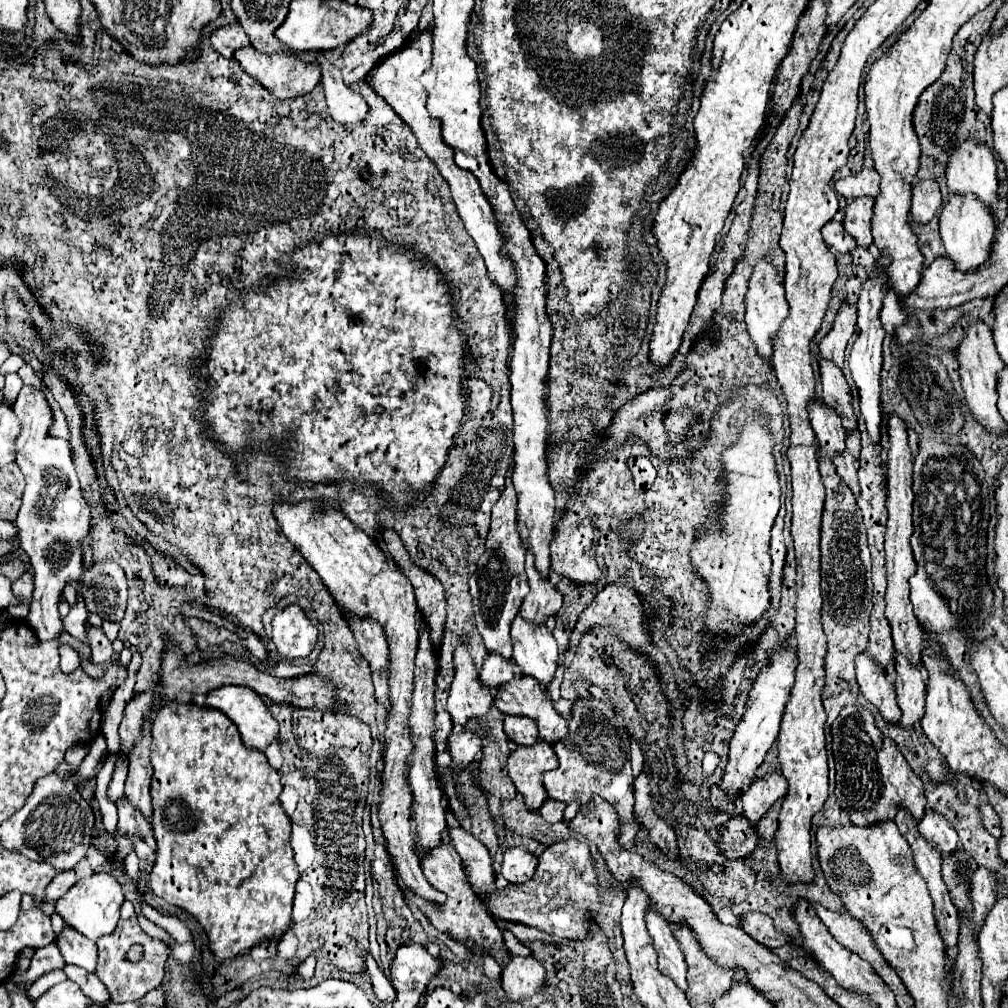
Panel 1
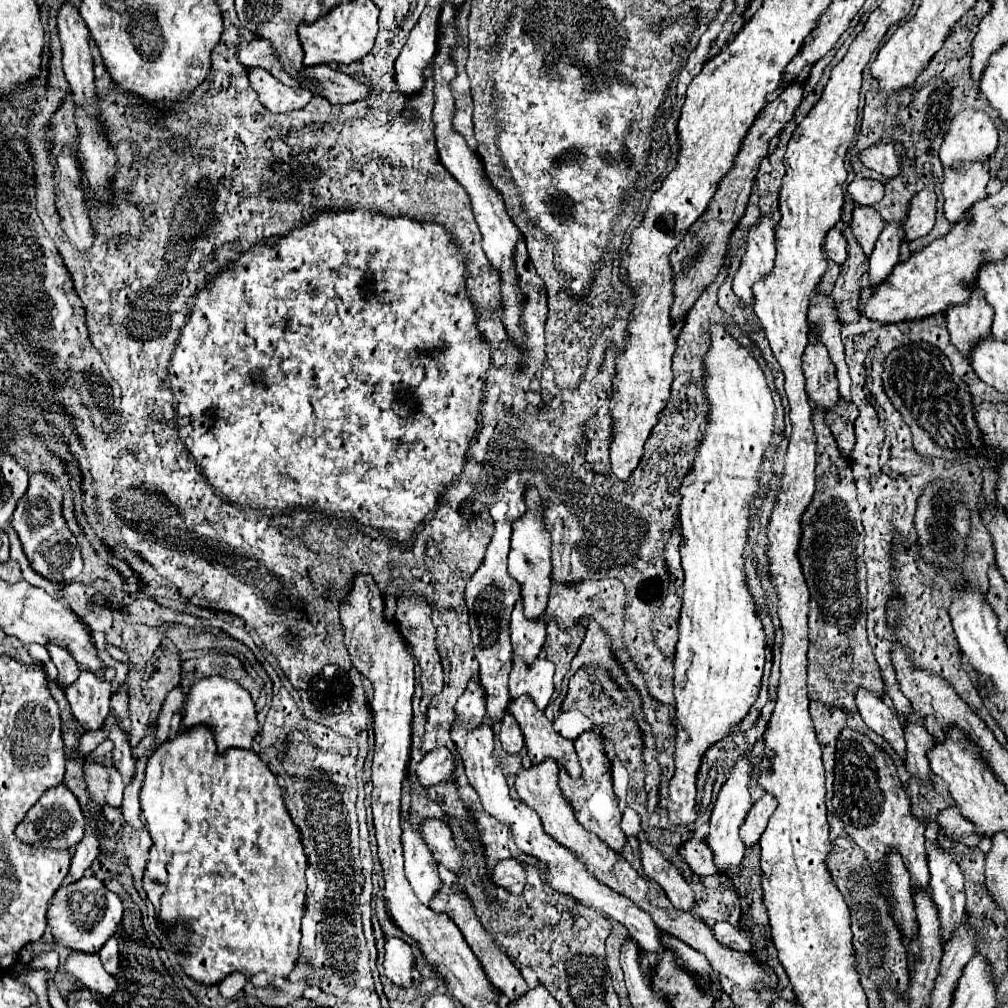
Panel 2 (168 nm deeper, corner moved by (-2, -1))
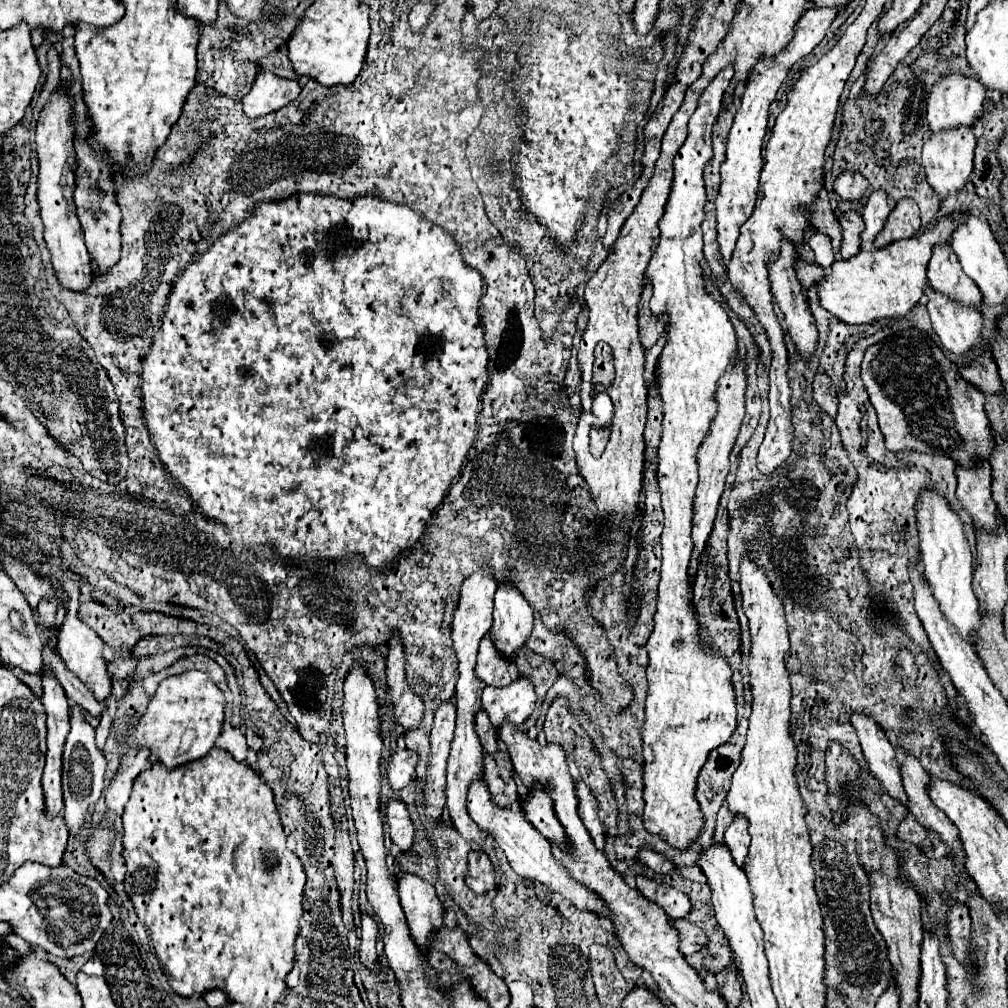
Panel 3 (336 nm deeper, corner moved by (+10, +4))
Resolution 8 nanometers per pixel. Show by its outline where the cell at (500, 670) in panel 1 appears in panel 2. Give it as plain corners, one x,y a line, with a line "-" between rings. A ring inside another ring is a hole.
473,677
465,689
465,693
459,697
455,705
457,719
463,723
463,727
473,729
481,723
485,715
485,689
481,689
481,679

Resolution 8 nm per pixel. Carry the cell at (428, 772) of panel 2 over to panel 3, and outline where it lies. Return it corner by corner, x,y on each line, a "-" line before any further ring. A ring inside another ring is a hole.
407,748
393,752
391,758
389,758
389,764
385,768
387,784
393,790
405,788
411,782
411,778
415,776
415,764
417,764
417,754
415,752
411,752

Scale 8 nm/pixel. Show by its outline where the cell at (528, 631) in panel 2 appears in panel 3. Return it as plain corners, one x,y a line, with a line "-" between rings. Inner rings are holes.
489,634
481,640
479,654
477,654
477,666
475,666
477,678
483,680
487,686
507,686
517,678
517,668
513,662
507,662
489,640

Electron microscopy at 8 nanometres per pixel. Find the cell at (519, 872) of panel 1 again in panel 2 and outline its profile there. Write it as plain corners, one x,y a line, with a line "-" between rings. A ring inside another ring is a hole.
503,859
493,867
493,881
509,893
521,893
525,887
525,867
517,859

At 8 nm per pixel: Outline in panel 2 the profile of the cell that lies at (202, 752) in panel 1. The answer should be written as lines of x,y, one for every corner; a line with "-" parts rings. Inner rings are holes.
197,725
191,729
179,731
171,741
161,743
149,757
147,769
145,769
145,785
141,789
141,811
147,821
147,827
149,827
149,833
153,839
153,847
149,851
149,861
147,861
145,875
143,875
143,889
147,893
147,899
155,905
159,921
191,925
189,943
185,947
185,953
189,957
185,961
181,961
181,967
185,969
185,973
189,977
211,985
211,983
223,981
233,971
245,971
247,975
267,971
269,979
273,981
275,977
287,977
299,957
301,915
303,915
305,891
307,891
307,879
305,879
307,859
303,855
303,847
301,847
301,839
299,839
301,833
293,825
293,821
287,813
287,807
283,803
283,791
277,783
277,777
261,761
261,757
253,749
237,749
237,747
227,749
223,755
219,755
215,745
217,743
215,743
213,731
207,725

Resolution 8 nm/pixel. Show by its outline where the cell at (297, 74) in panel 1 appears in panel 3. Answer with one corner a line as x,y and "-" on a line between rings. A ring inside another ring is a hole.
261,70
255,78
253,90
243,96
243,112
249,118
259,118
269,112
277,112
289,102
293,102
301,92
301,86
295,80
279,78
273,72

